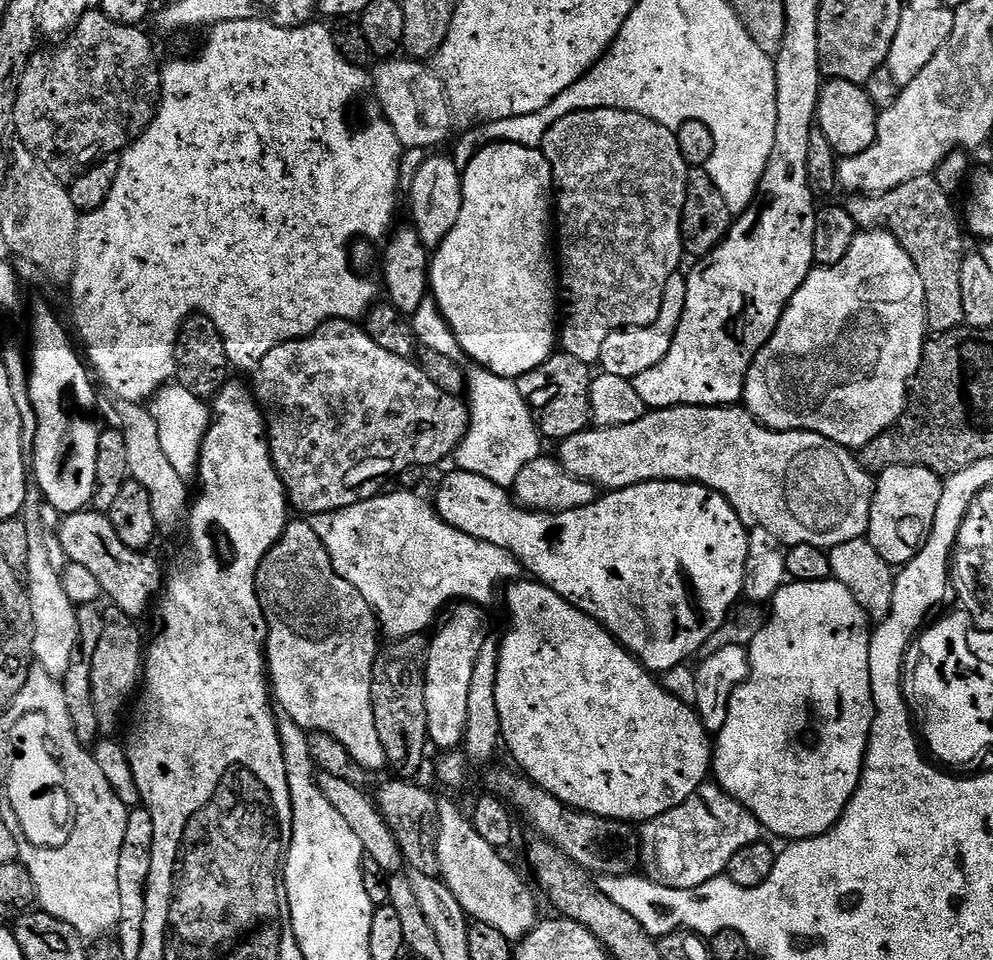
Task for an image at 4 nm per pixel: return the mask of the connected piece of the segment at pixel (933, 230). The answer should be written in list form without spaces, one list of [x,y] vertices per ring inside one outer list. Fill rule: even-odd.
[[[935,175],[902,182],[902,186],[889,192],[852,194],[847,198],[846,207],[857,229],[872,230],[877,225],[886,226],[887,231],[896,235],[900,244],[914,258],[918,272],[922,274],[922,286],[926,286],[929,333],[939,334],[961,327],[964,324],[962,262],[966,255],[964,240],[960,237],[962,220],[959,215],[956,217],[952,209],[953,197],[942,190]]]

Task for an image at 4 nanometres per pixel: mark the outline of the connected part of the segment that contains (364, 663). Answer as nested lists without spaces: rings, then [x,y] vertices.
[[[304,518],[296,519],[284,527],[282,538],[278,538],[266,558],[262,558],[256,575],[258,602],[268,623],[266,672],[270,677],[271,695],[279,711],[290,714],[305,732],[321,732],[338,738],[352,755],[352,763],[357,769],[385,771],[388,759],[378,738],[378,726],[374,726],[372,705],[372,671],[378,655],[376,616],[366,598],[334,570],[330,554],[326,554],[326,546],[322,546],[322,538],[314,534],[311,523]]]

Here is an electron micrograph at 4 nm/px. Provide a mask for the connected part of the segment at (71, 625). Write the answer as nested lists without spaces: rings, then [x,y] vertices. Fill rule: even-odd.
[[[29,487],[24,509],[20,518],[26,522],[30,537],[30,558],[26,561],[26,587],[30,598],[30,614],[34,614],[34,642],[32,655],[35,663],[43,668],[46,674],[62,678],[70,670],[70,657],[74,655],[74,646],[78,642],[77,605],[70,602],[66,594],[64,577],[50,566],[49,552],[43,541],[45,526],[42,509],[44,499],[39,488]]]

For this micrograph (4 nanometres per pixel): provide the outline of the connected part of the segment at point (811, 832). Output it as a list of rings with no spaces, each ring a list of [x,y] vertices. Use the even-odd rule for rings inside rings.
[[[831,578],[822,582],[785,582],[778,590],[778,594],[770,601],[770,615],[761,632],[747,645],[748,677],[734,690],[730,698],[730,710],[726,714],[726,726],[715,733],[712,750],[711,775],[715,783],[726,795],[735,798],[754,818],[758,818],[761,829],[765,833],[773,832],[776,836],[785,836],[785,841],[808,840],[812,836],[820,836],[828,832],[839,822],[846,806],[852,801],[852,795],[860,785],[860,775],[864,772],[864,755],[868,753],[868,739],[872,729],[872,720],[876,717],[876,707],[872,701],[872,687],[870,686],[870,642],[873,629],[862,606],[842,586],[842,582]]]

